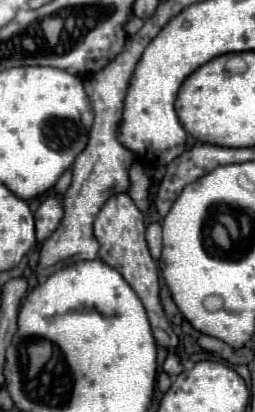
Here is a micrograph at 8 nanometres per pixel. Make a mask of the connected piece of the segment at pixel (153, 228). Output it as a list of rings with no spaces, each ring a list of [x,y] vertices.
[[[151,223],[147,227],[147,243],[149,243],[149,251],[153,259],[159,259],[161,255],[161,225],[159,223]]]

